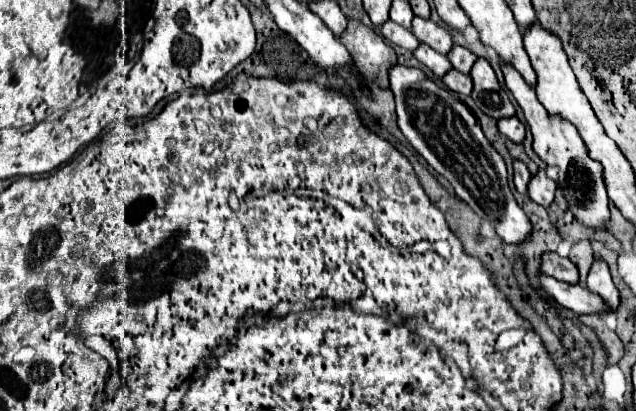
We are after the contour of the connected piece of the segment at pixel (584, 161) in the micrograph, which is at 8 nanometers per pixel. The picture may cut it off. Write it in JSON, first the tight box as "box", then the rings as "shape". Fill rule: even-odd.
{"box":[500,62,610,228],"shape":[[[500,62],[502,66],[502,72],[504,72],[504,82],[506,82],[506,88],[514,94],[516,102],[520,104],[520,108],[524,110],[524,116],[530,124],[530,130],[532,130],[532,138],[534,138],[534,152],[548,164],[548,166],[558,166],[560,170],[560,186],[562,186],[562,192],[570,204],[570,210],[572,214],[586,226],[592,226],[592,228],[602,228],[606,224],[606,220],[610,218],[610,212],[608,212],[608,196],[606,196],[606,188],[604,188],[604,178],[600,178],[600,164],[596,164],[588,152],[586,152],[586,146],[576,130],[576,126],[572,126],[570,122],[562,120],[560,116],[550,116],[546,112],[546,108],[536,100],[536,92],[532,86],[528,86],[524,82],[524,78],[516,72],[514,66],[510,64],[504,64]]]}

